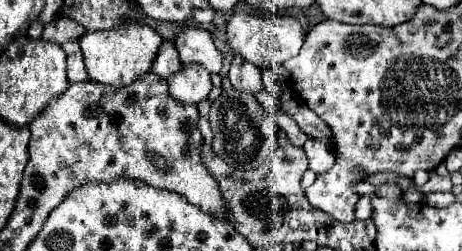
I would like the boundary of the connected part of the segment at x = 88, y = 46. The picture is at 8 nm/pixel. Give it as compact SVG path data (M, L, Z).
M126 20L120 26L116 26L114 30L86 32L78 42L80 42L82 54L84 54L84 64L86 64L90 80L122 88L150 70L162 38L150 26Z

